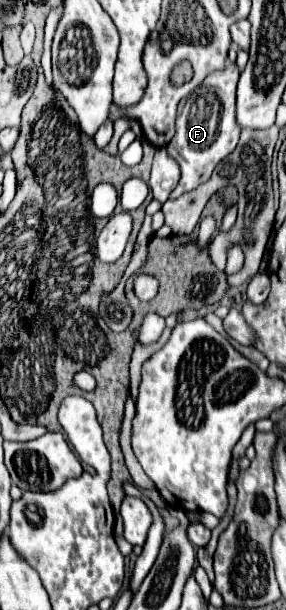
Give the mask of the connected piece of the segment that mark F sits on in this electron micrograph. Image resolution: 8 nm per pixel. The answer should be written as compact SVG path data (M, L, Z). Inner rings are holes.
M228 63L222 71L210 73L184 101L182 113L176 117L176 135L166 145L168 153L178 161L182 169L182 179L178 187L170 193L170 199L178 199L180 195L196 189L212 175L214 167L234 151L240 135L240 127L236 125L236 83L240 71L236 63Z

